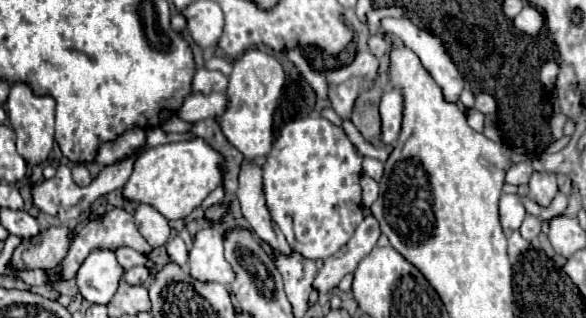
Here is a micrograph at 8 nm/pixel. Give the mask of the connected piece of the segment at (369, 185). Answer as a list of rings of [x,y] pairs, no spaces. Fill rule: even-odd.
[[[361,177],[361,201],[363,201],[363,205],[365,207],[369,207],[375,199],[377,199],[377,195],[379,195],[379,185],[371,179],[371,177]]]

